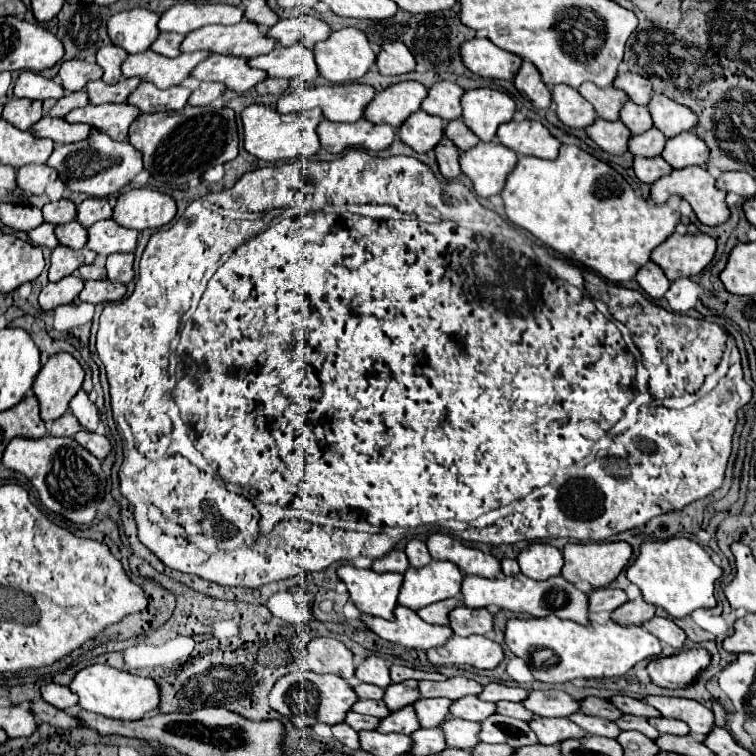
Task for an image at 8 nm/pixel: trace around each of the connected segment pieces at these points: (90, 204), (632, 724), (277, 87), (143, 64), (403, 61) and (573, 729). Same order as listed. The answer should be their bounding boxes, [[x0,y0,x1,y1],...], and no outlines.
[[77,198,113,228],[615,714,659,740],[255,78,289,96],[121,50,209,88],[377,42,415,76],[531,718,587,744]]

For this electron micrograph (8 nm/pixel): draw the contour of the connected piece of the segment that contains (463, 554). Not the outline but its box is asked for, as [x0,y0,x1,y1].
[427,532,501,578]

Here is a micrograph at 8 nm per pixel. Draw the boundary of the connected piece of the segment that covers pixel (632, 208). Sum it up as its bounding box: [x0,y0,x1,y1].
[501,146,681,282]

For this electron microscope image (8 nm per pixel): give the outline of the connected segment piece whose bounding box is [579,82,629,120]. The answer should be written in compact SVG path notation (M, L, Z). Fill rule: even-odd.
M583 82L579 86L579 94L593 104L595 114L603 120L617 120L619 108L629 100L623 90L617 90L613 86L597 88L593 82Z

